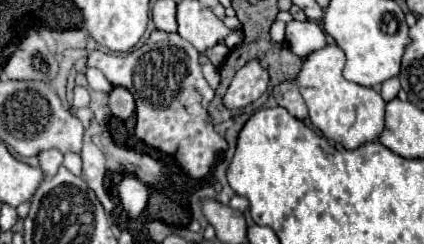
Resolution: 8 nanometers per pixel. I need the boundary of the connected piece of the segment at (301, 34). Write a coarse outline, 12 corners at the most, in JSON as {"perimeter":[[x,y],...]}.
{"perimeter":[[314,21],[286,23],[286,43],[298,57],[326,45]]}

